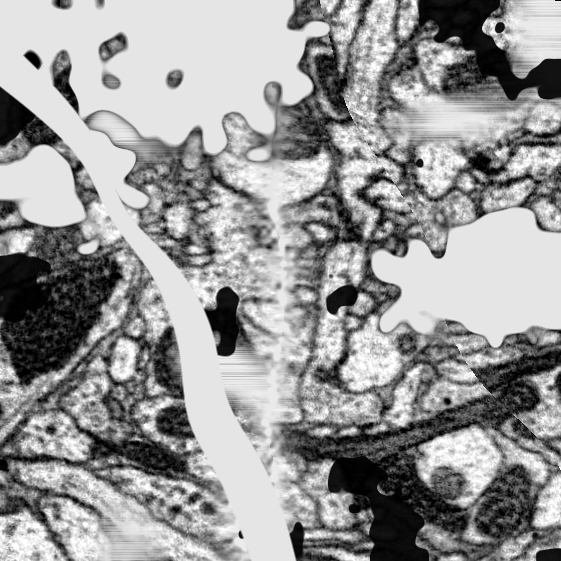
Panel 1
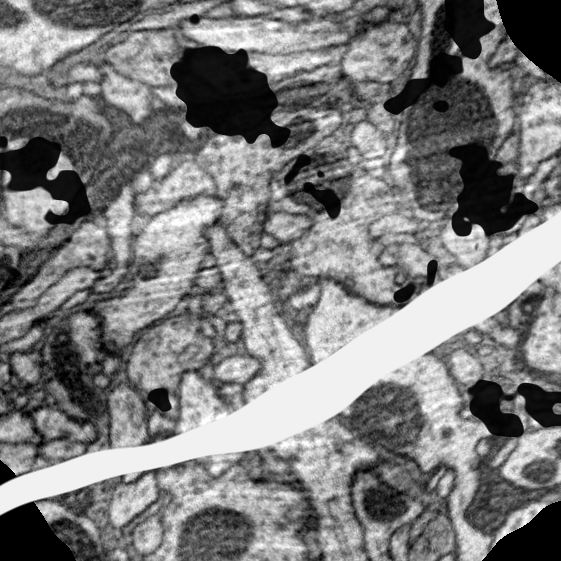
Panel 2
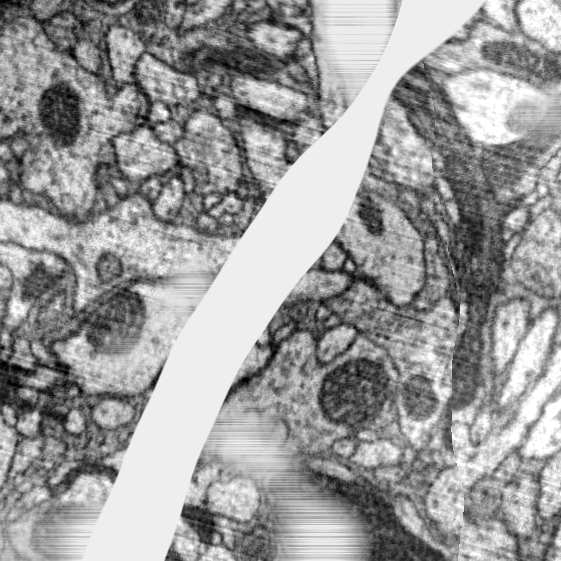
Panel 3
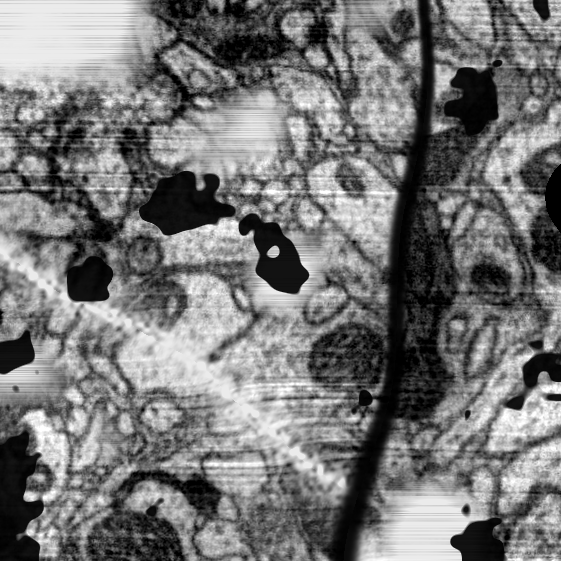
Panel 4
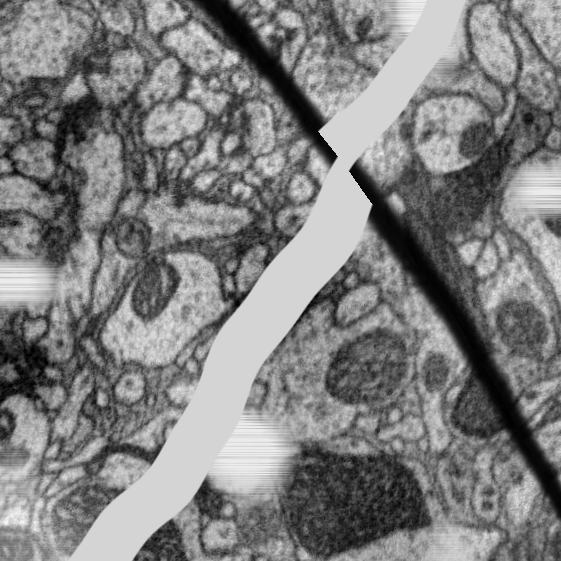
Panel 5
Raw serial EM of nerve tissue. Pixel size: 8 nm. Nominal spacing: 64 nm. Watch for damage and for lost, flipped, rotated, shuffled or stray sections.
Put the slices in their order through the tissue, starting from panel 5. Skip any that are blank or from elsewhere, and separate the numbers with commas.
5, 4, 3, 2, 1

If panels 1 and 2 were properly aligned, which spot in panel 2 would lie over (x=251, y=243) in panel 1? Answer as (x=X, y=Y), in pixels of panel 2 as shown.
(x=344, y=270)

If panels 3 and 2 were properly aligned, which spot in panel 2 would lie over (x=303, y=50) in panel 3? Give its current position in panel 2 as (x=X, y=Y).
(x=31, y=339)

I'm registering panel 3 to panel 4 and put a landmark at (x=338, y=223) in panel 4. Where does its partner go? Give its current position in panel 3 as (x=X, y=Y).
(x=359, y=266)

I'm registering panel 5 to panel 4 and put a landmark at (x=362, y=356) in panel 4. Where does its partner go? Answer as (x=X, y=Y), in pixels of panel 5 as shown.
(x=382, y=362)

